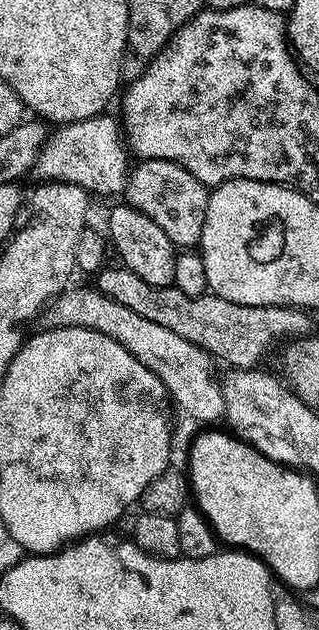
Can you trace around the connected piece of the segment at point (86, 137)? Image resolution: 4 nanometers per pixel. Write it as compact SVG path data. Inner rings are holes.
M101 113L73 123L57 126L44 140L31 169L40 181L51 181L56 185L73 183L73 188L88 192L89 196L117 195L128 184L130 174L130 152L123 140L117 120Z

